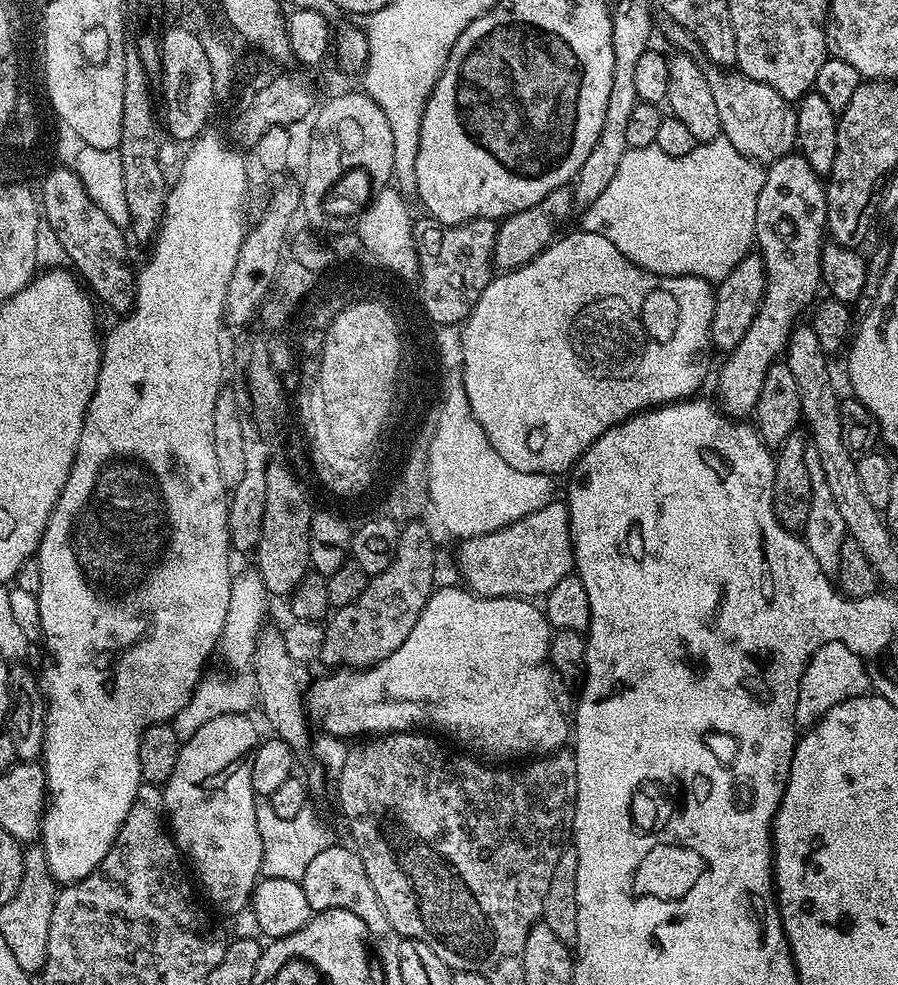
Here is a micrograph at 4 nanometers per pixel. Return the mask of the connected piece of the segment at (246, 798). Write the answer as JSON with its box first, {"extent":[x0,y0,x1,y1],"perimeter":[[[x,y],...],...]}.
{"extent":[162,712,263,914],"perimeter":[[[238,712],[210,718],[206,726],[201,726],[189,740],[181,743],[178,762],[174,762],[174,770],[162,788],[166,820],[177,848],[186,857],[194,876],[196,871],[195,879],[198,884],[200,879],[202,892],[204,887],[205,894],[227,914],[242,912],[249,907],[263,866],[263,842],[255,818],[258,797],[250,782],[250,766],[254,766],[252,753],[258,743],[252,718]]]}

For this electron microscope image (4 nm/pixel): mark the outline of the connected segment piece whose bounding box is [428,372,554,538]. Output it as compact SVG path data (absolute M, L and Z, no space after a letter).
M464 373L451 378L452 384L447 385L443 395L443 403L436 416L436 429L428 450L428 499L430 508L436 511L440 524L455 538L471 538L493 532L499 528L510 526L526 514L534 514L542 506L553 503L552 484L553 477L541 472L523 472L514 470L498 455L498 450L490 446L490 438L482 430L482 426L474 418L470 410L470 402L466 398L464 389Z

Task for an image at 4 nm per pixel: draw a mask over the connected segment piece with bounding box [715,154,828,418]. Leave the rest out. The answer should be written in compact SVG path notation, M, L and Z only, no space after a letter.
M798 154L783 156L767 165L764 185L758 190L754 241L766 270L764 297L754 322L750 322L750 330L746 330L735 350L727 353L728 361L721 366L716 380L715 399L729 417L744 418L755 409L762 382L770 366L785 355L792 329L801 319L800 311L817 299L816 291L821 291L820 254L826 243L828 223L825 191L821 175Z

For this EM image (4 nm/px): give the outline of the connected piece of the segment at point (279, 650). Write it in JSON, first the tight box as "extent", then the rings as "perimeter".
{"extent":[251,627,310,750],"perimeter":[[[265,627],[261,631],[260,637],[256,639],[256,649],[252,655],[251,667],[256,668],[256,684],[254,680],[254,688],[258,693],[258,704],[264,707],[264,716],[268,719],[268,724],[273,728],[275,735],[279,739],[284,740],[294,750],[309,747],[310,739],[308,740],[308,724],[310,725],[310,717],[306,707],[306,697],[310,687],[310,679],[308,680],[308,664],[299,664],[297,660],[290,656],[286,650],[286,642],[284,641],[283,631],[278,627]]]}

